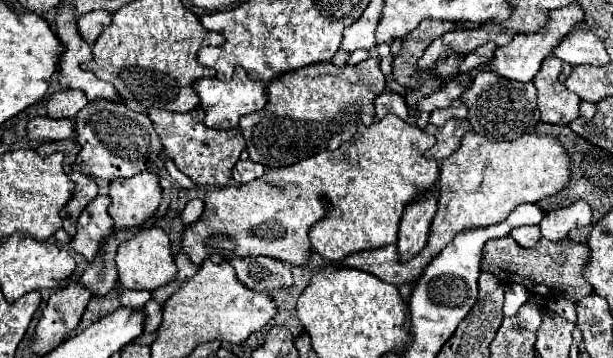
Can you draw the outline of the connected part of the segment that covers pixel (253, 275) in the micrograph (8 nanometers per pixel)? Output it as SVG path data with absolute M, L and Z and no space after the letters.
M247 256L233 258L231 266L235 268L237 280L255 292L279 292L293 284L291 268L285 262L273 260L269 256Z

